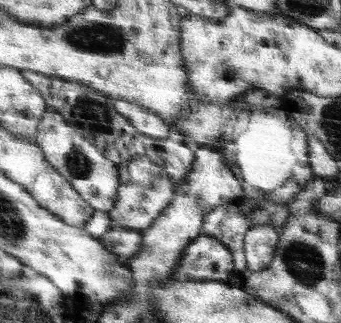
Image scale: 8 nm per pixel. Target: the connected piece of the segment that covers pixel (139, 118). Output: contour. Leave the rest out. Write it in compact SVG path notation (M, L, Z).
M118 100L115 103L115 110L124 115L124 119L128 119L128 123L132 123L144 135L150 135L152 138L166 138L171 135L170 126L152 109L126 100Z

